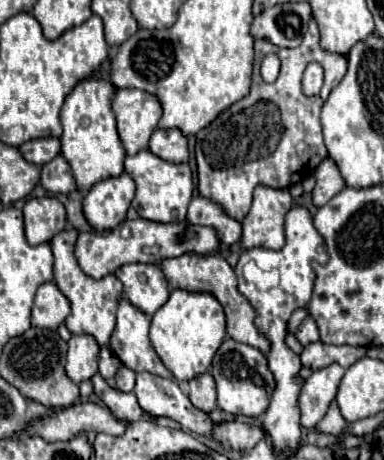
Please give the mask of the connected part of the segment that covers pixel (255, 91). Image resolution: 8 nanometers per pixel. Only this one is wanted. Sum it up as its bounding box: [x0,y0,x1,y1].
[195,19,347,221]

